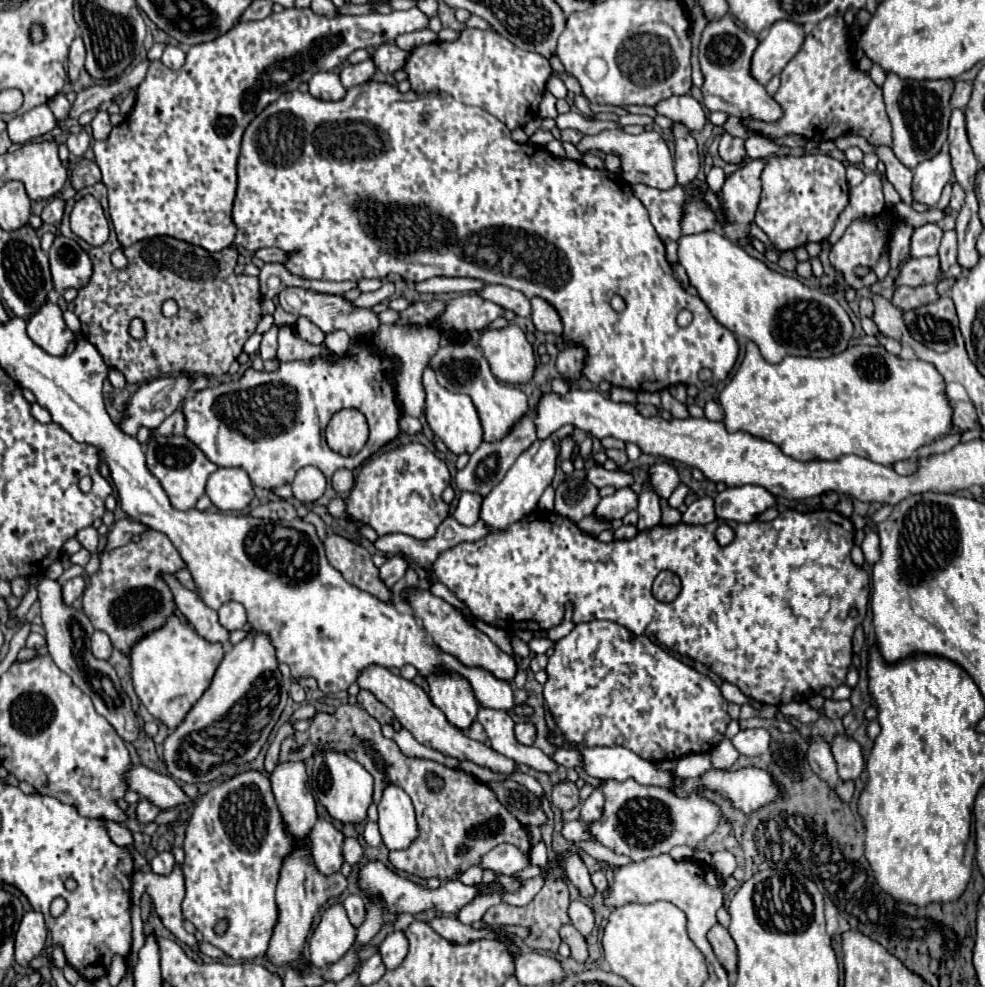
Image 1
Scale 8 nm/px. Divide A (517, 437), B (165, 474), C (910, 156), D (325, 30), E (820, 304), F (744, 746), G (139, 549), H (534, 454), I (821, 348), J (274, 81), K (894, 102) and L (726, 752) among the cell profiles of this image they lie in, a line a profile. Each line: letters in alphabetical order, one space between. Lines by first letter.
A
B
C K
D J
E I
F
G
H
L

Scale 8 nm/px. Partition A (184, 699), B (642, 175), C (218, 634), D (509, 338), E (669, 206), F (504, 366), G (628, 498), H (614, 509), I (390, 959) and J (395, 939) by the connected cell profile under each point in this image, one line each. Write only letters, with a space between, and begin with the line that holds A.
A
B
C
D F
E
G H
I J

